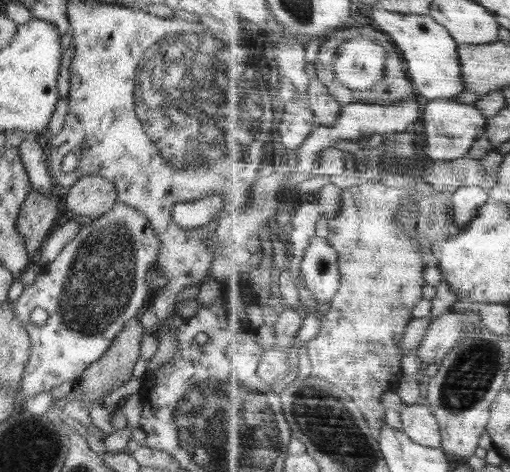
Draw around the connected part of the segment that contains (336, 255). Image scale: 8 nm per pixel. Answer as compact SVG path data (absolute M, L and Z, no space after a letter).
M315 236L301 259L303 265L300 272L305 276L318 304L331 302L338 295L343 279L340 253L336 247L328 237Z

